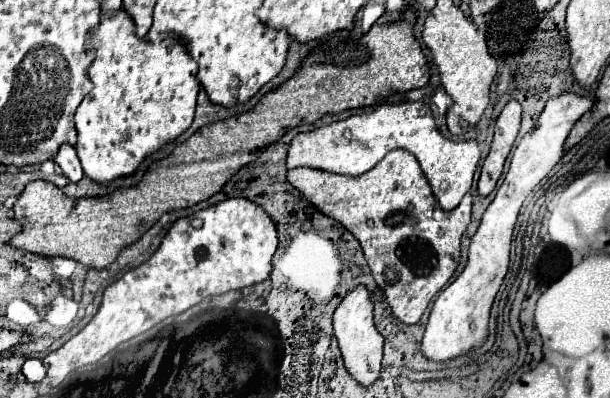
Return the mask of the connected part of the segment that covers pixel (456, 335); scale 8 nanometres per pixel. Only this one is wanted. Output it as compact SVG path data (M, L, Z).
M562 93L560 97L554 97L548 101L546 109L540 113L534 129L518 143L514 157L510 161L510 169L504 177L504 183L498 187L498 193L494 201L488 205L480 227L476 235L472 237L470 251L468 251L468 263L464 271L458 275L456 281L452 281L434 301L424 339L420 343L420 351L426 359L444 363L450 359L456 359L460 355L470 353L472 349L478 349L488 339L488 321L490 321L490 309L494 303L494 297L508 273L510 263L510 243L512 243L512 231L518 219L518 211L528 197L528 193L554 169L554 165L560 161L564 153L564 141L574 127L574 123L590 111L594 101L590 97L580 97L576 93Z

